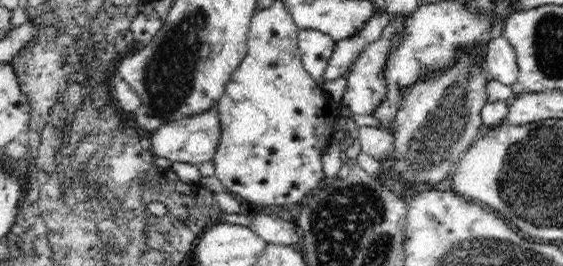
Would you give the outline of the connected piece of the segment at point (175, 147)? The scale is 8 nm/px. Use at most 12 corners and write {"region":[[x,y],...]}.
{"region":[[219,106],[159,127],[153,153],[200,164],[221,139]]}

